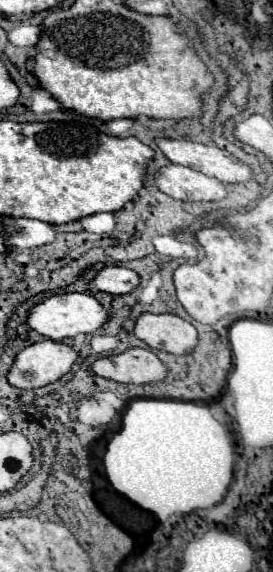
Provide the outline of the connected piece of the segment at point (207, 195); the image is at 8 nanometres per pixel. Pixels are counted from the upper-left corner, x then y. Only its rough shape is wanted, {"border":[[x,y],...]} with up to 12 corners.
{"border":[[183,165],[159,169],[157,187],[181,201],[223,201],[221,181]]}

